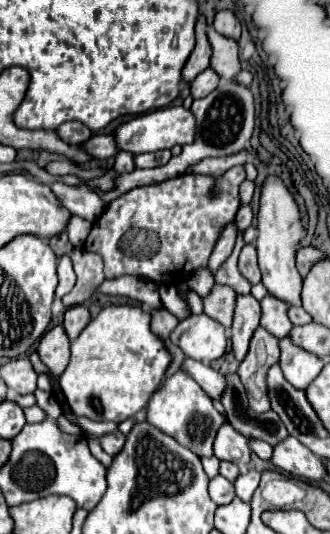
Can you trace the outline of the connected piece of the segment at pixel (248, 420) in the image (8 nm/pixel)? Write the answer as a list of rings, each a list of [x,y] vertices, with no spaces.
[[[238,373],[224,375],[226,379],[226,389],[224,395],[220,397],[230,425],[242,433],[244,437],[256,437],[262,439],[270,445],[276,445],[284,437],[288,437],[288,431],[282,423],[282,419],[274,413],[268,411],[268,415],[256,415],[248,409],[246,401],[246,389],[238,377]]]

